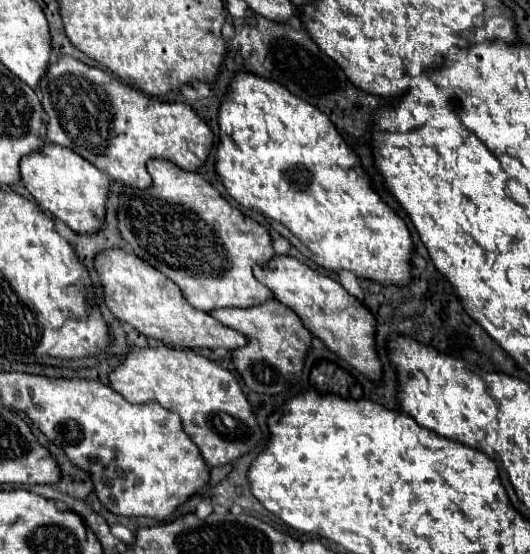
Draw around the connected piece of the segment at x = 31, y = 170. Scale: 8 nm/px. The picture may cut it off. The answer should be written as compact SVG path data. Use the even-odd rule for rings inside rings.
M48 144L40 152L22 158L20 174L24 186L36 198L36 202L54 218L62 220L76 234L96 234L104 228L106 202L110 196L110 178L96 166L86 162L80 154L74 154L74 150Z

